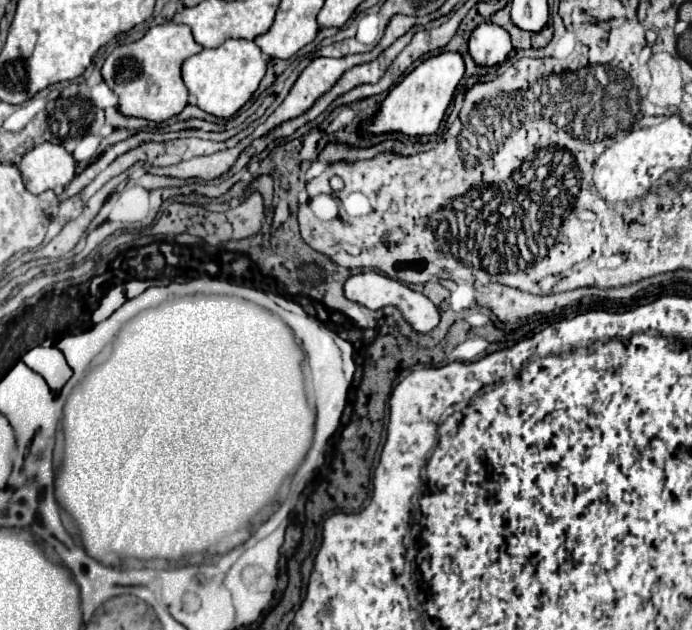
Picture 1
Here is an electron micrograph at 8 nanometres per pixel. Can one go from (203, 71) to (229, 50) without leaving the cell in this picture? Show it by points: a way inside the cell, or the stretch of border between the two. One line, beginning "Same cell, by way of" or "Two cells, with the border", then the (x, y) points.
Same cell, by way of (214, 65)

